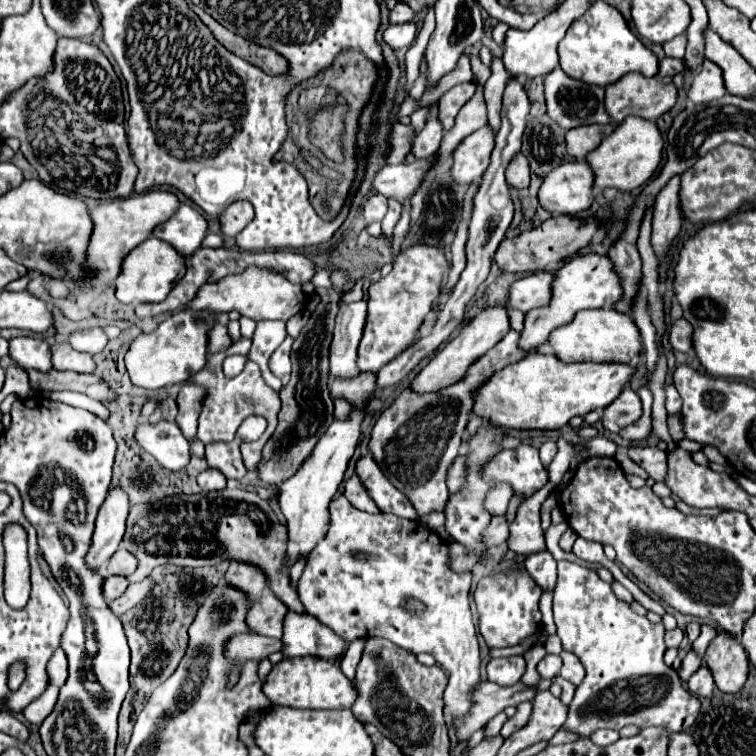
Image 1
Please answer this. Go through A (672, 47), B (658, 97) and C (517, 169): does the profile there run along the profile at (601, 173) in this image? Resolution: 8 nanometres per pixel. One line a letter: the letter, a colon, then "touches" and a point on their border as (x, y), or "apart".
A: apart
B: touches (637, 116)
C: apart

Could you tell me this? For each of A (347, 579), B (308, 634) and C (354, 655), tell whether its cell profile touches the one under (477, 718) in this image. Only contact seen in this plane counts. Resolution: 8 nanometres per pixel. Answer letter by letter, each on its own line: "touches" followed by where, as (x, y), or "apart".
A: touches (473, 703)
B: apart
C: apart

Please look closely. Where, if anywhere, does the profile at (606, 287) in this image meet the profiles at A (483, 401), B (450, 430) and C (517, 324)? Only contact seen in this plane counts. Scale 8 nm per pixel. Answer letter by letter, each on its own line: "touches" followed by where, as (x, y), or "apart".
A: touches (534, 352)
B: touches (518, 344)
C: touches (524, 323)

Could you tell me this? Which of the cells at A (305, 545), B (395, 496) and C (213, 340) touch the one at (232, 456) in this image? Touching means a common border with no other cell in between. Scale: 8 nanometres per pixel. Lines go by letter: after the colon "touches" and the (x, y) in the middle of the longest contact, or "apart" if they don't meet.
A: apart
B: apart
C: apart

